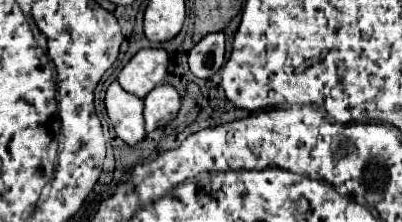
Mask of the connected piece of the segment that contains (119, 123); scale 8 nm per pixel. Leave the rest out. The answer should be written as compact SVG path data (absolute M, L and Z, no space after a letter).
M111 82L105 96L105 106L115 134L129 146L145 138L143 100L125 92L117 82Z

